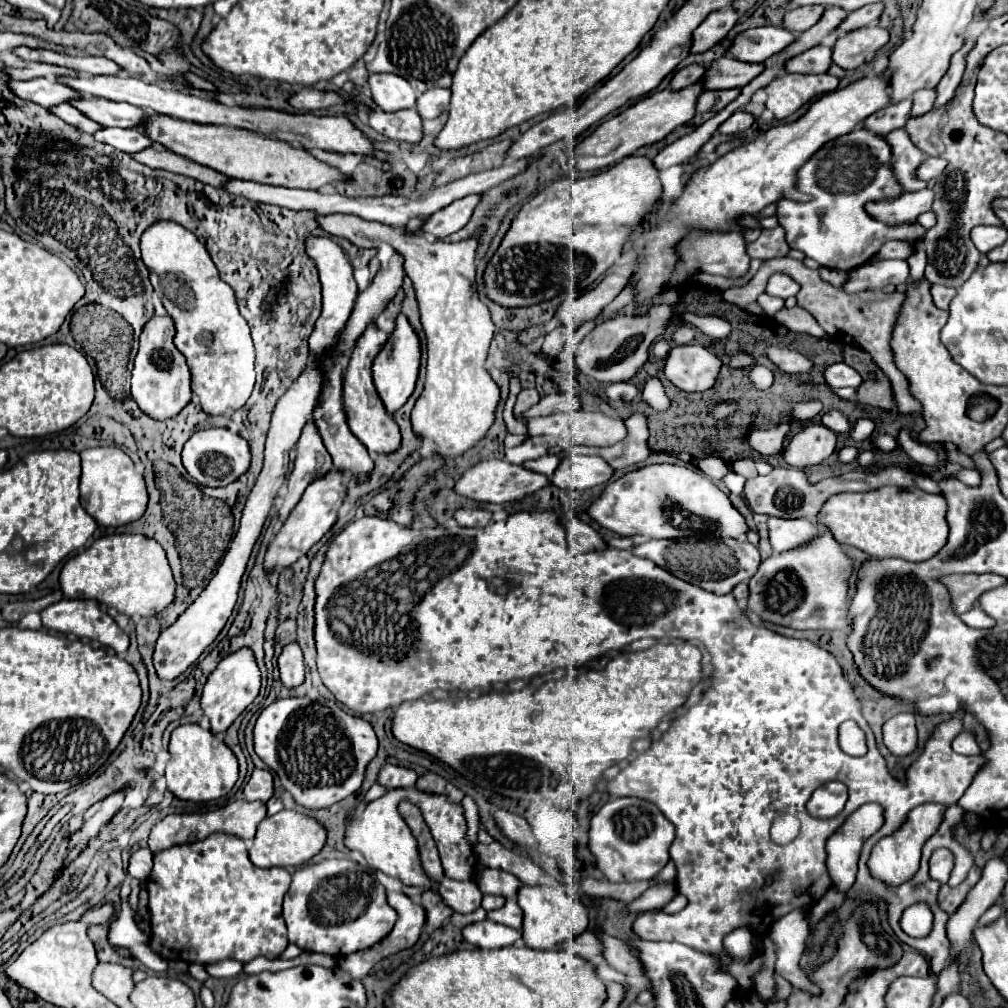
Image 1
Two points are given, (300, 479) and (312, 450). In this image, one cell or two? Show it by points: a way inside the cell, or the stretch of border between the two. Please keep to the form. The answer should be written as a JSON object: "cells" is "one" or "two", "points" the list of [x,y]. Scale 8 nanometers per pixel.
{"cells":"one","points":[[302,465]]}

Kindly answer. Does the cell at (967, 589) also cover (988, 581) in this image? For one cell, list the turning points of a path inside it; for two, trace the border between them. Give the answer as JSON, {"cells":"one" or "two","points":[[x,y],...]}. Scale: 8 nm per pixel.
{"cells":"one","points":[[976,586]]}

